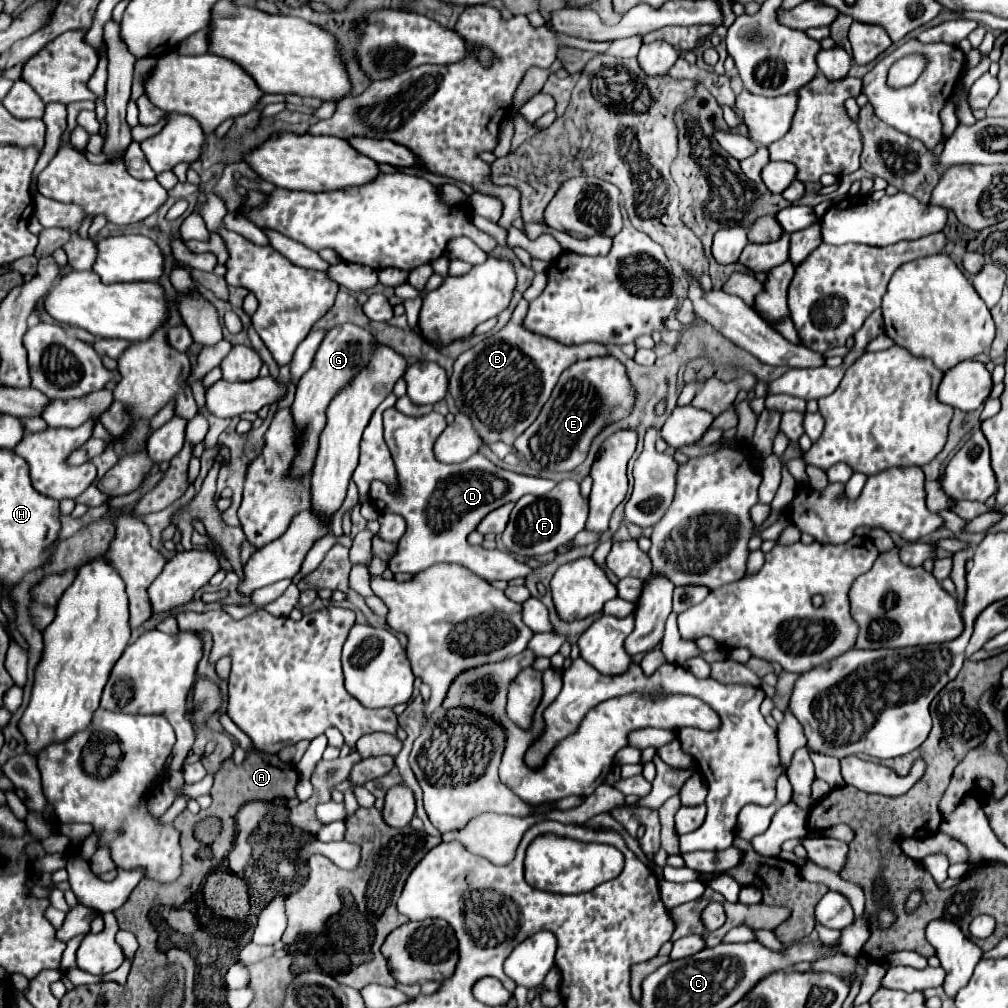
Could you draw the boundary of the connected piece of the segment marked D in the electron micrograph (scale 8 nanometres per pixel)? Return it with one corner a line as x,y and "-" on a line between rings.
389,408
383,416
385,422
385,442
391,450
397,478
401,484
399,498
389,492
383,482
373,482
369,496
371,504
379,512
399,514
407,522
407,532
397,544
397,552
389,560
389,570
417,574
435,564
459,564
481,576
483,580
513,580
531,574
531,568
517,562
509,552
485,550
481,546
469,546
467,534
477,528
477,524
495,508
517,502
525,494
543,496
557,482
545,478
533,478
517,472
503,470
489,462
485,456
475,454
475,458
461,464
441,464
433,456
433,442
445,430
445,416
431,412
427,416
411,418
401,414
397,408

